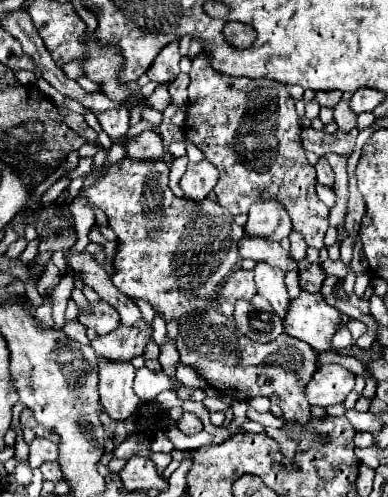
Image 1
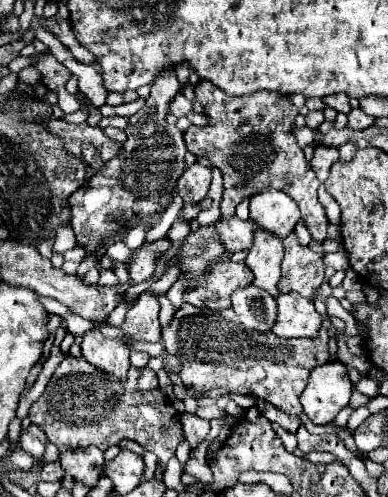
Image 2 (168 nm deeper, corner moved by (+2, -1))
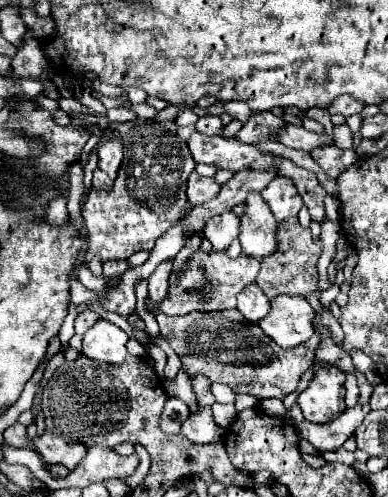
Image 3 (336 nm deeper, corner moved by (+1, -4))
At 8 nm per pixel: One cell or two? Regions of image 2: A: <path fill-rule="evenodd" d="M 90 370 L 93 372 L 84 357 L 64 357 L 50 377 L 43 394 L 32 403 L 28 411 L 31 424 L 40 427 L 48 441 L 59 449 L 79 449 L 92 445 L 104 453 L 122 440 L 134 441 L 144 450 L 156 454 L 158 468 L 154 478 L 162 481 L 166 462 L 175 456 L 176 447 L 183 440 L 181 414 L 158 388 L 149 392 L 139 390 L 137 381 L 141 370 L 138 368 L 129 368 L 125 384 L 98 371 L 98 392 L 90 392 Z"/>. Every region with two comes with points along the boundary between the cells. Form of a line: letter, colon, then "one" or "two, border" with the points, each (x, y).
A: one

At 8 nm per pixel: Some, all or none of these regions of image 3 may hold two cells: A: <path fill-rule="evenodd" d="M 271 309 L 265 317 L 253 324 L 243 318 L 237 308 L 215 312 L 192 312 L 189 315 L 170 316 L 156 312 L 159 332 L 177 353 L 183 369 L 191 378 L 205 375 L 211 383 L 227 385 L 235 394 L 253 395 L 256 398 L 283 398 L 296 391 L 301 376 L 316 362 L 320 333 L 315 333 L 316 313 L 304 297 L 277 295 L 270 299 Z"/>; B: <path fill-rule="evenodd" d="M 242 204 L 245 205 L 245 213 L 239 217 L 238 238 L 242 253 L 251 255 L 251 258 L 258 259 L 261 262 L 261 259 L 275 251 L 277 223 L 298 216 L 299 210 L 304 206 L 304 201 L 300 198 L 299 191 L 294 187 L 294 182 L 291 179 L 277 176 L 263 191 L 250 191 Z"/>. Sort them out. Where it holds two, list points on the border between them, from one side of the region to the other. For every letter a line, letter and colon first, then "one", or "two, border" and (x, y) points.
A: two, border (256, 325), (283, 348), (291, 348), (315, 333)
B: two, border (260, 192), (271, 214), (278, 221)

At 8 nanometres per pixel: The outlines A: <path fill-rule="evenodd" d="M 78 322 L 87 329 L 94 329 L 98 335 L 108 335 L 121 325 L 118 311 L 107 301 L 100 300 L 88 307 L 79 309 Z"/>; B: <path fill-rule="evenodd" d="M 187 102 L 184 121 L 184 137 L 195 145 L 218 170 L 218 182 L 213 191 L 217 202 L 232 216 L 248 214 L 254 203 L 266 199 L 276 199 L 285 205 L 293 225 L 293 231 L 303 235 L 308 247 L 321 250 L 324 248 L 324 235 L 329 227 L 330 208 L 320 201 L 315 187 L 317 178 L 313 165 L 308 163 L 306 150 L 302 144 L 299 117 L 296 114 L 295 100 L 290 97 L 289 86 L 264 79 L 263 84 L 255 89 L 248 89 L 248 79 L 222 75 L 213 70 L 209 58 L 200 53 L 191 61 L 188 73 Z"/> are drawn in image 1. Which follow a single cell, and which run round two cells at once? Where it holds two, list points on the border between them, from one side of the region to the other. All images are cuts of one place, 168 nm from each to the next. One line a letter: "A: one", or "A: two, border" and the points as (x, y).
A: one
B: one

